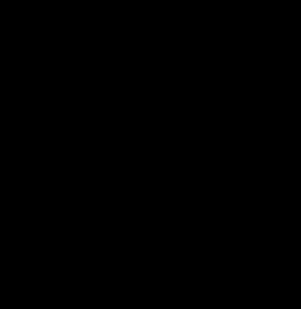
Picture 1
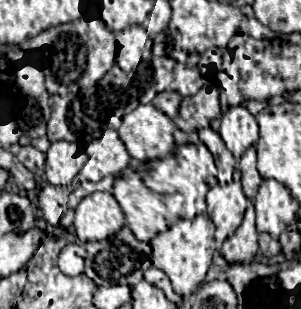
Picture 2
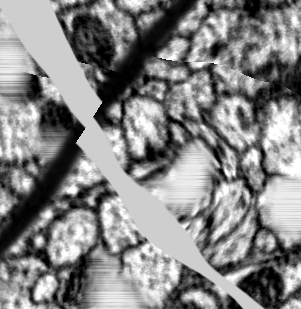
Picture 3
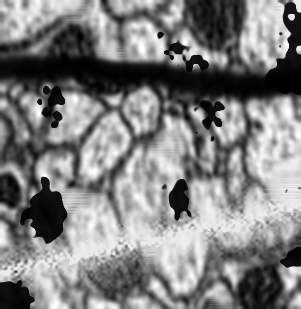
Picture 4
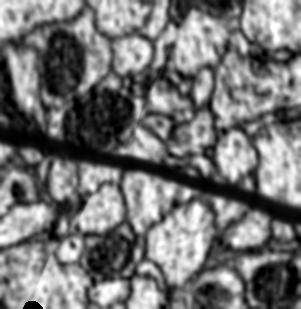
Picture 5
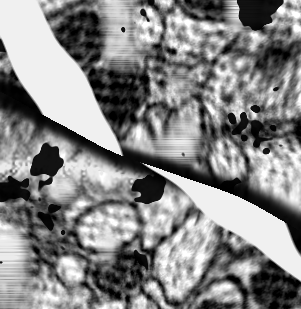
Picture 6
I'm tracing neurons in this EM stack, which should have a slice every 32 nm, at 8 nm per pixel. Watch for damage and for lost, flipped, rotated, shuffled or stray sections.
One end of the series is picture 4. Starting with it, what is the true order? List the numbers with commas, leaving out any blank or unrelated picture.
4, 6, 2, 5, 3

